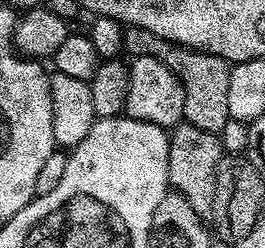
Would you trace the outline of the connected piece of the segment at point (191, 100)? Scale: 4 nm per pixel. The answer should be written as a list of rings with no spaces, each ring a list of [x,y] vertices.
[[[136,25],[124,28],[123,53],[131,59],[152,57],[165,63],[165,67],[169,67],[169,71],[173,71],[173,75],[185,91],[183,121],[186,124],[218,135],[225,127],[225,123],[231,120],[229,115],[229,71],[232,62],[226,61],[224,57],[202,53],[196,49],[186,49],[183,45],[173,43],[169,39],[161,39],[161,35],[153,35],[153,31],[145,31]]]

